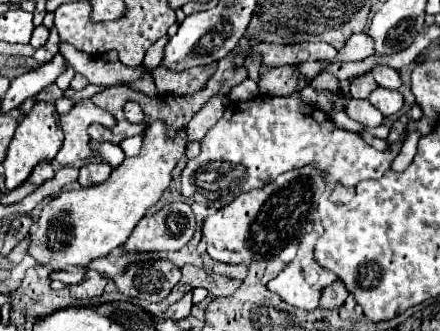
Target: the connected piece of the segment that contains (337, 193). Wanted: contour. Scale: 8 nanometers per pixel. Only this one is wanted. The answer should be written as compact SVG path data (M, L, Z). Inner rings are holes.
M338 184L331 192L329 199L334 203L347 203L355 195L354 188L345 188L343 185Z

